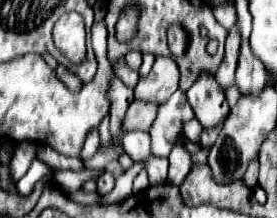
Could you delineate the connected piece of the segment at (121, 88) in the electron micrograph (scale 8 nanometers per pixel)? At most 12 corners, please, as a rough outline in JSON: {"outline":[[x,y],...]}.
{"outline":[[120,78],[112,80],[110,128],[112,136],[120,130],[132,90]]}

